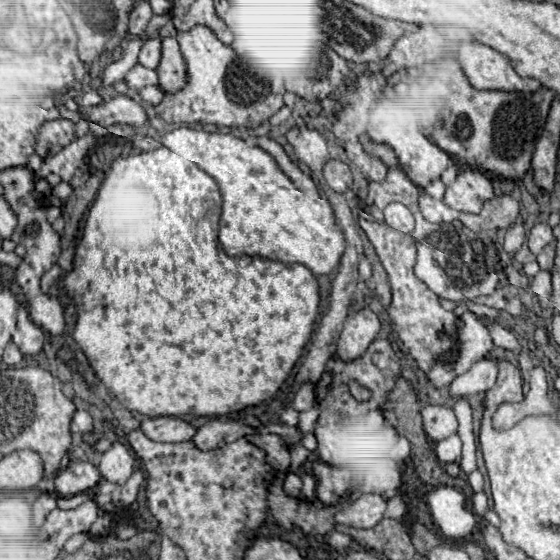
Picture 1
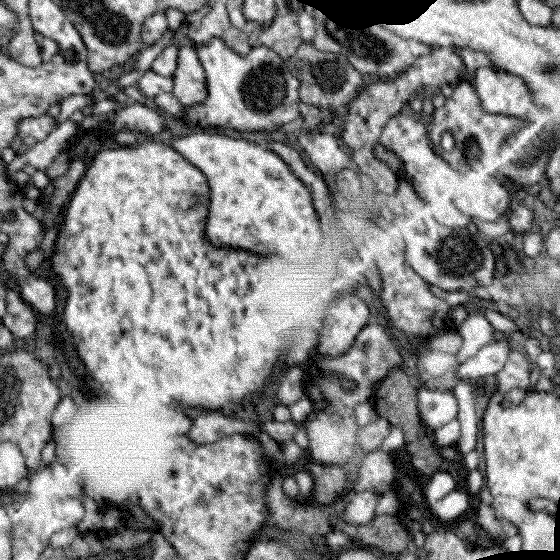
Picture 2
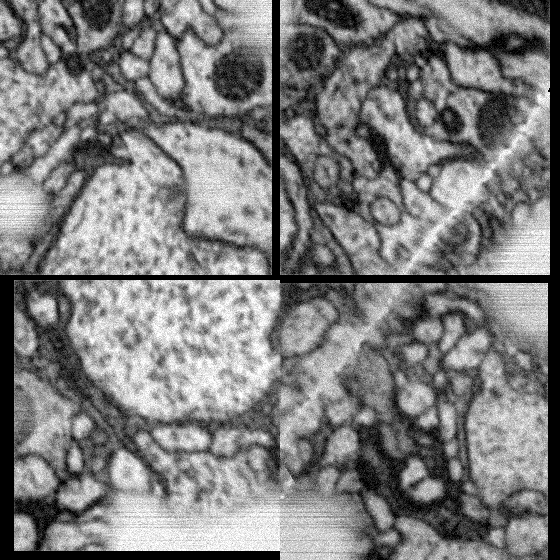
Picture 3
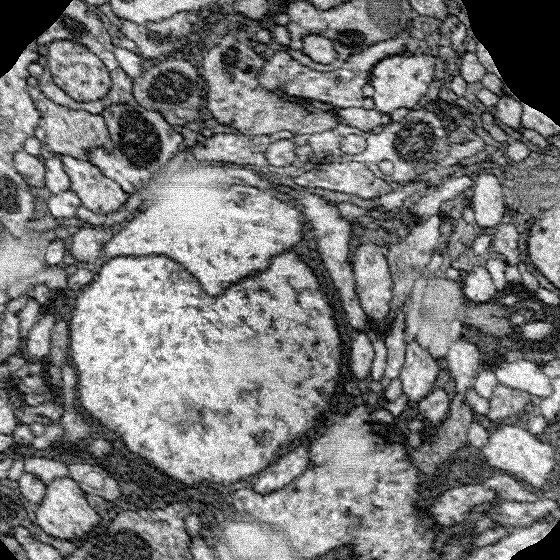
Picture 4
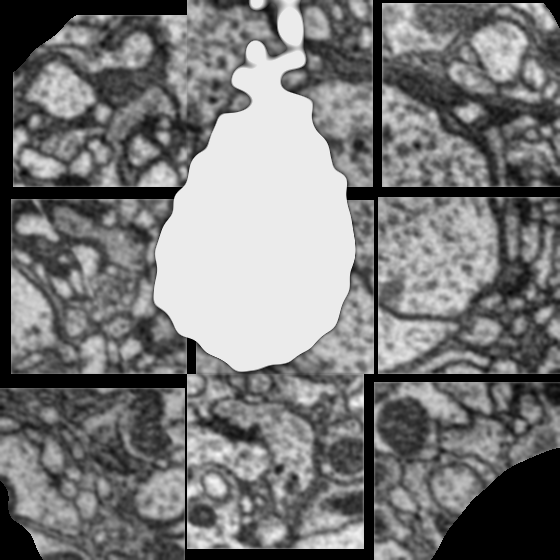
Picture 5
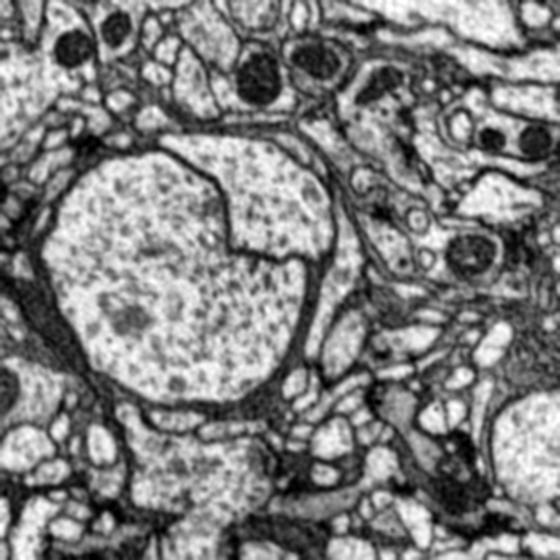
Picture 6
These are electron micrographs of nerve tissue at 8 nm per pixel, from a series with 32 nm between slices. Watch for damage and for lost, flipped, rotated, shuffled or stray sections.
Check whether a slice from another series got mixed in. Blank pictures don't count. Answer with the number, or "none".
none

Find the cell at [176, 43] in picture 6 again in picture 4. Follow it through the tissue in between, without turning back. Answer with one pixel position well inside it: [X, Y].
[57, 180]

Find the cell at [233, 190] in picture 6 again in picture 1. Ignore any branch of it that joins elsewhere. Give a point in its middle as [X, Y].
[270, 209]

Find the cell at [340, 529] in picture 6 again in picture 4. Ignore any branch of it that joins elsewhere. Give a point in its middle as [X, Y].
[479, 437]

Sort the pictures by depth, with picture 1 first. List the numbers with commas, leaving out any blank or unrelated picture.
1, 2, 3, 5, 4, 6

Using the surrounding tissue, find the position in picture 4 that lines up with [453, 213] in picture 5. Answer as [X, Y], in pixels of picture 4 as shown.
[114, 360]

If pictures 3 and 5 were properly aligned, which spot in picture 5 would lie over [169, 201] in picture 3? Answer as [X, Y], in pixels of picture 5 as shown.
[388, 283]

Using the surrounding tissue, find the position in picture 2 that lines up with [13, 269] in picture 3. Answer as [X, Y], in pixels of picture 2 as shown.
[28, 250]

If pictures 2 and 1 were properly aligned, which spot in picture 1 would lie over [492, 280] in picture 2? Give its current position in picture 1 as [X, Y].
[496, 289]

